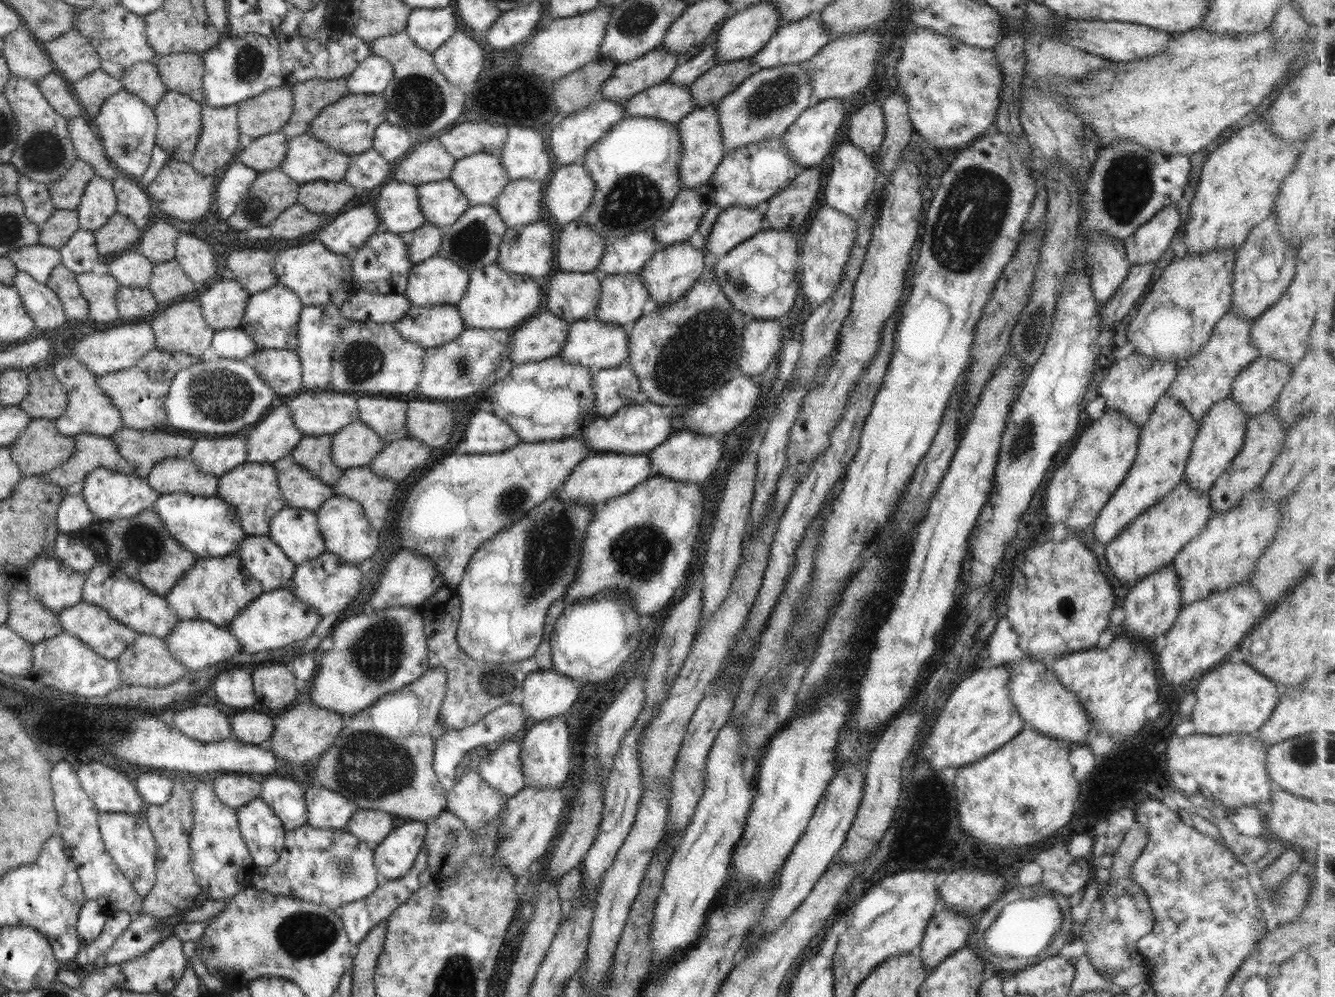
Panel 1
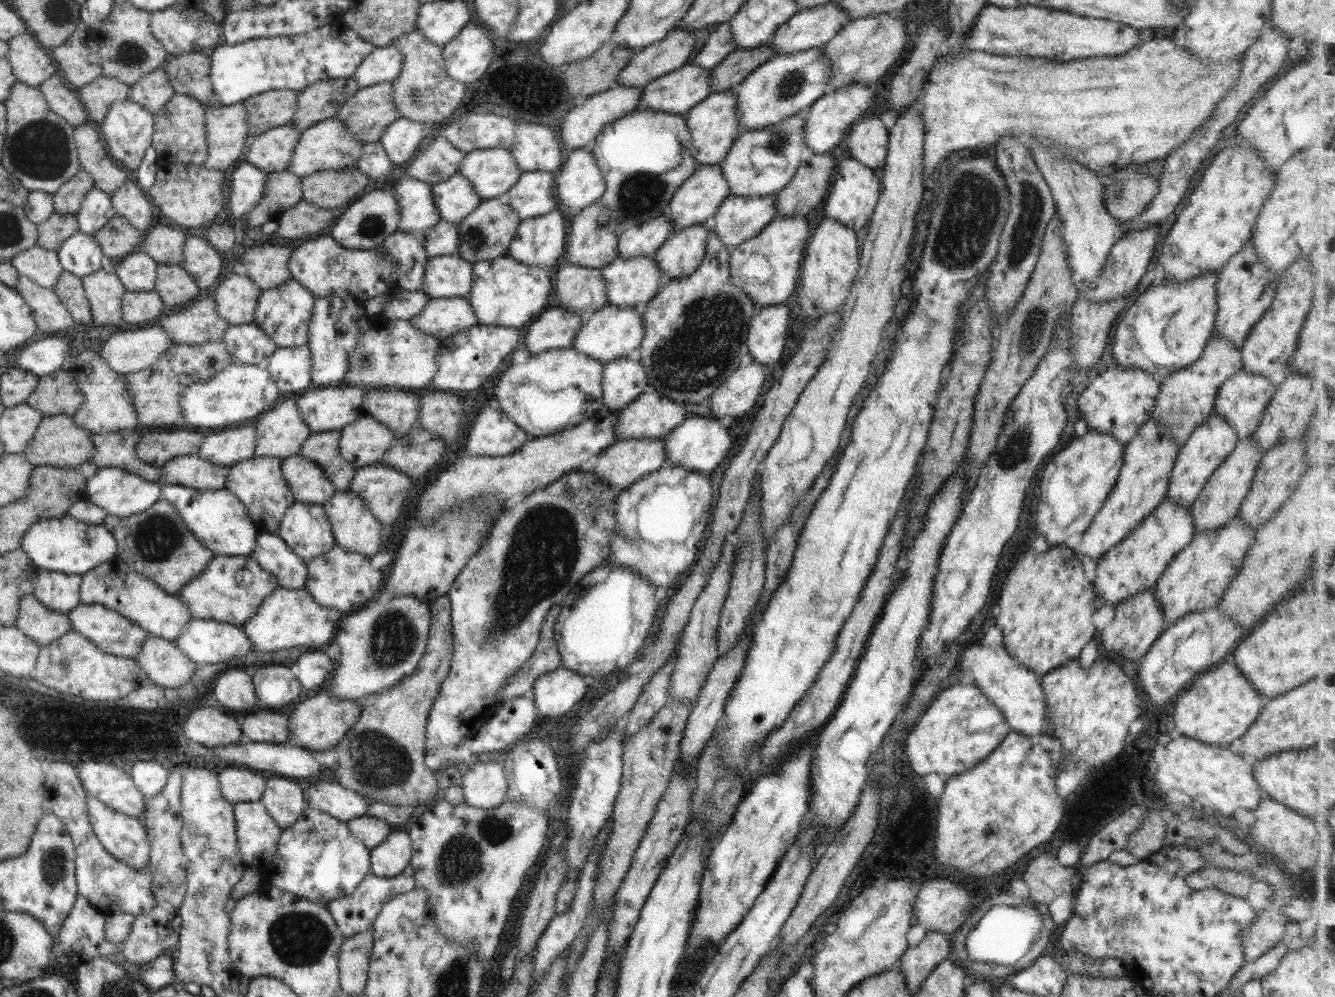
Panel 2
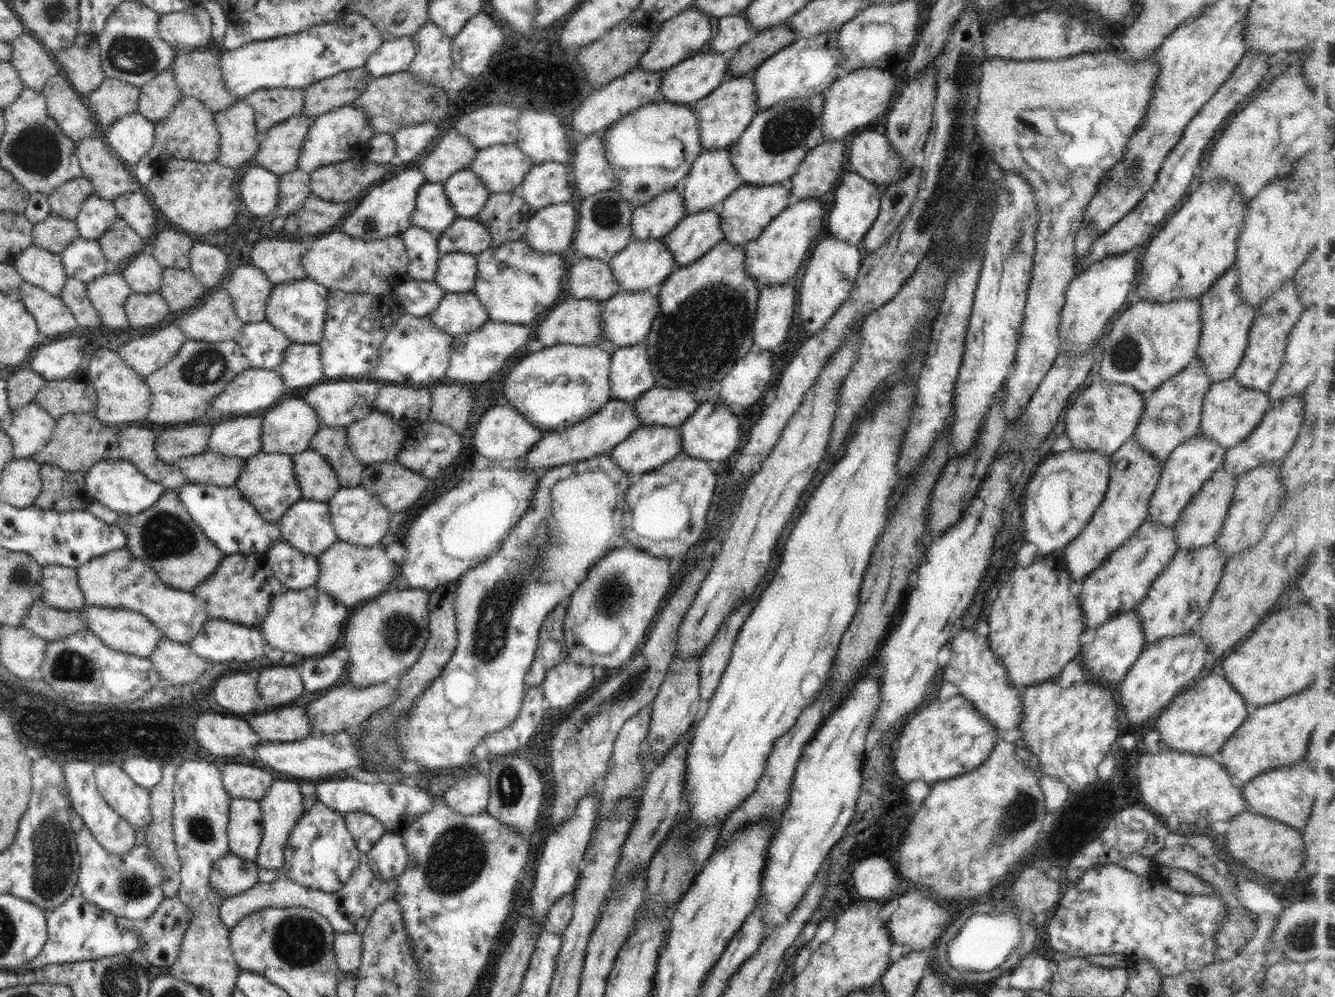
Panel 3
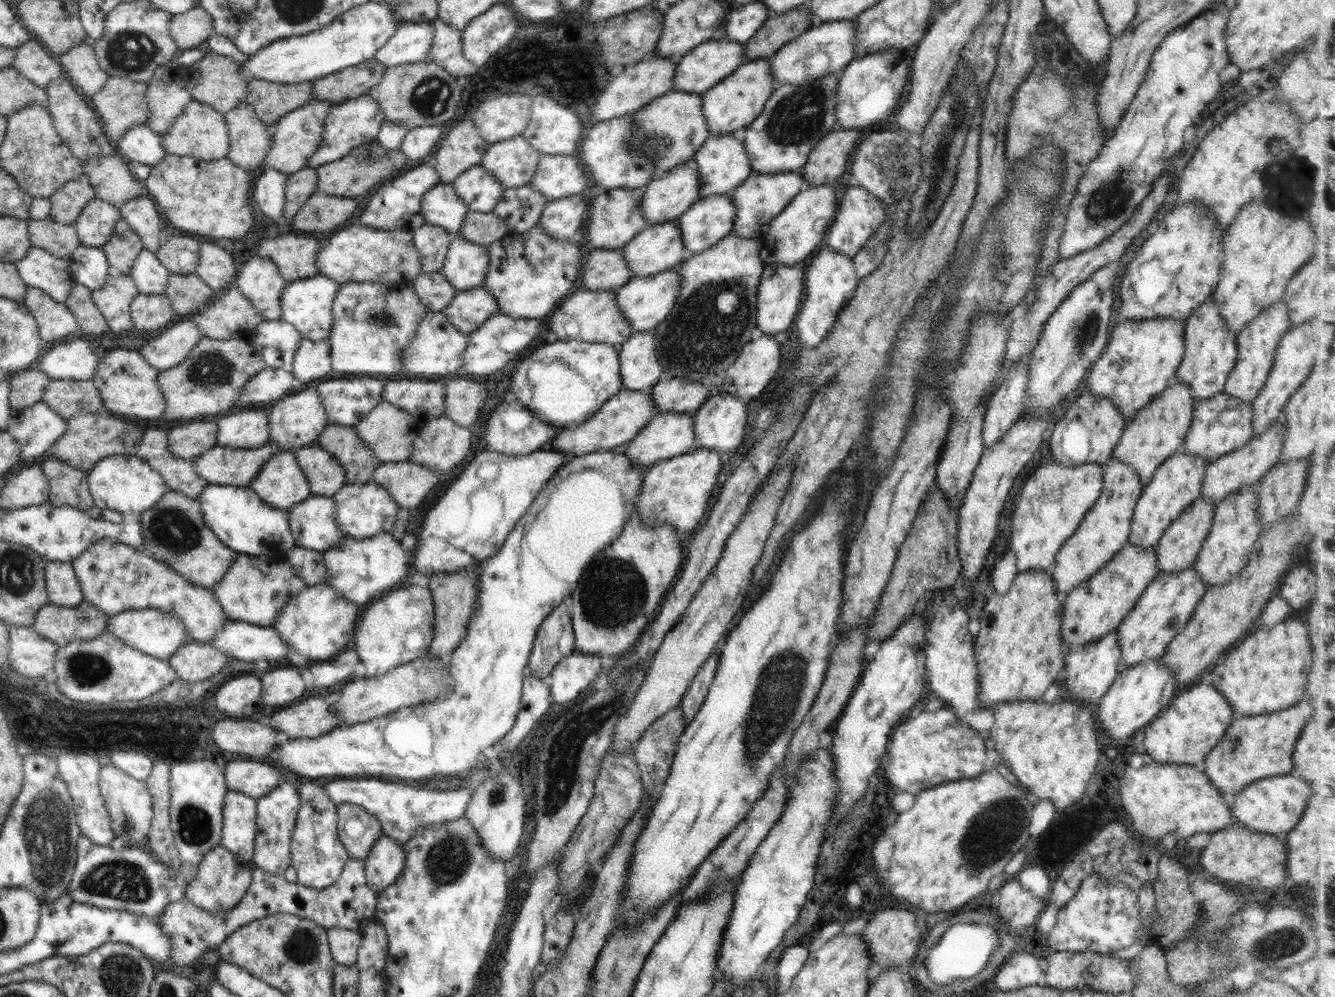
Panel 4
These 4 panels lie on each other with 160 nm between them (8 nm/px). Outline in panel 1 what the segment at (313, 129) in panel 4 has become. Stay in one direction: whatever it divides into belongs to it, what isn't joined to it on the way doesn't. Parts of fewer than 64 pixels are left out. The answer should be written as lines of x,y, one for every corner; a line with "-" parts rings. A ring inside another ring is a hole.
281,131
263,134
253,139
248,147
241,147
236,161
244,163
258,173
278,169
286,156
288,141

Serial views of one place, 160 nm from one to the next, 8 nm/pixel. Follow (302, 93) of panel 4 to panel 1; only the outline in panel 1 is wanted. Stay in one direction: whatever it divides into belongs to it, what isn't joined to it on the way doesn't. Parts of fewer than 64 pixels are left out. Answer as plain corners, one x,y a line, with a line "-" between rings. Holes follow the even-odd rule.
287,86
270,88
236,105
239,134
255,139
282,130
293,113
293,94

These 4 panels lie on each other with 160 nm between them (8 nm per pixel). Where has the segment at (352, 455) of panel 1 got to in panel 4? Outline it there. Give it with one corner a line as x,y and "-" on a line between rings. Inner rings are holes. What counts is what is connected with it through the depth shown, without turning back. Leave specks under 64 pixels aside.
384,399
356,426
358,436
368,443
374,456
381,463
408,461
413,453
413,442
417,437
419,423
412,419
406,412
388,404

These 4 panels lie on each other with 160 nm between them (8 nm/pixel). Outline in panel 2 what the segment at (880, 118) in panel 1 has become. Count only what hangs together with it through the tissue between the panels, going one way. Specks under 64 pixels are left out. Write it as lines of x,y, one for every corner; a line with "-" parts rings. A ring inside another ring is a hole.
868,116
862,118
858,124
852,126
852,131
847,135
848,150
850,156
866,165
868,168
883,168
887,157
887,144
889,141
889,131
882,120
877,117

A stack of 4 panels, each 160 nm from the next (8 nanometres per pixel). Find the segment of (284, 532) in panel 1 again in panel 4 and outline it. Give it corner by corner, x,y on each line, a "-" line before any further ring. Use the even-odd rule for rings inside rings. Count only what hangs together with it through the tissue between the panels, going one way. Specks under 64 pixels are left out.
311,494
289,510
288,518
296,547
324,554
345,536
337,523
333,497

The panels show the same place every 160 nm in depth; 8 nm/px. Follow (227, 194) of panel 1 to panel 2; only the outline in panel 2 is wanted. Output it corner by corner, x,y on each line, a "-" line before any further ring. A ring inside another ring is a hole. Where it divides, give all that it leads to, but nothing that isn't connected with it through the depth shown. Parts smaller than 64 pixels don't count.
241,160
232,171
228,188
228,210
232,216
244,216
250,212
263,197
267,183
267,173
246,160

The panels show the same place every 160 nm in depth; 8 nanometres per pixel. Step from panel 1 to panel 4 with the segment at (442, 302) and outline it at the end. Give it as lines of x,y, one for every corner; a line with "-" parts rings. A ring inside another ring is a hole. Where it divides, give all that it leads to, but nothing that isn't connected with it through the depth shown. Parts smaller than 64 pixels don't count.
455,234
450,239
447,255
441,269
443,278
456,291
483,287
488,273
487,247

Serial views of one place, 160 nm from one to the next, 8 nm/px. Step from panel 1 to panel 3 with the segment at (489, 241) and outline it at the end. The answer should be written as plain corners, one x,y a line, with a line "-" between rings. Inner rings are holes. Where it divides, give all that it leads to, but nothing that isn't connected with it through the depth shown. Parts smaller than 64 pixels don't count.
517,191
490,193
476,220
489,230
491,246
499,247
522,238
534,213

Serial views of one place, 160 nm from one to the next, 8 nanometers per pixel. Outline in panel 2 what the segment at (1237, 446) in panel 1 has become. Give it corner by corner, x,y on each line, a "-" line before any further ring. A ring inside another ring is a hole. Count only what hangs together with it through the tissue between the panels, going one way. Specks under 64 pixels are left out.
1211,415
1206,418
1201,426
1197,426
1192,431
1184,446
1181,446
1171,470
1166,497
1178,506
1190,507
1195,498
1198,498
1210,475
1233,452
1238,441
1239,438
1235,434
1234,427
1224,417

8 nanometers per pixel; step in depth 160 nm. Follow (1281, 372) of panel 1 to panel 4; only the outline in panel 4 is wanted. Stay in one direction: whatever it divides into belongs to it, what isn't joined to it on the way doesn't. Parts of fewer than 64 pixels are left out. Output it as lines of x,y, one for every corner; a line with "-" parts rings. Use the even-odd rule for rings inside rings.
1220,392
1196,403
1182,451
1212,463
1223,454
1242,448
1254,436
1254,407
1250,402

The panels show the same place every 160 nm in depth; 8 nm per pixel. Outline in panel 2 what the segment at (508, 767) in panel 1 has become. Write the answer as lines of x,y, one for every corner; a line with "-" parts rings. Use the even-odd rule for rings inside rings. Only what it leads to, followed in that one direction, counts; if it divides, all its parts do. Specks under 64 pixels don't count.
486,762
476,764
462,776
462,793
465,804
480,809
492,809
500,806
506,800
508,783
504,764

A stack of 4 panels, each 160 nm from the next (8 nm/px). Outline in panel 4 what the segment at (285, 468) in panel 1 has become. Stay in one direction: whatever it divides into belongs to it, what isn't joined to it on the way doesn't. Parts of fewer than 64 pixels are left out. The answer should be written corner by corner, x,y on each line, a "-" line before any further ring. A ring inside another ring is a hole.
318,444
300,447
295,457
308,479
312,495
333,497
347,483
342,465

